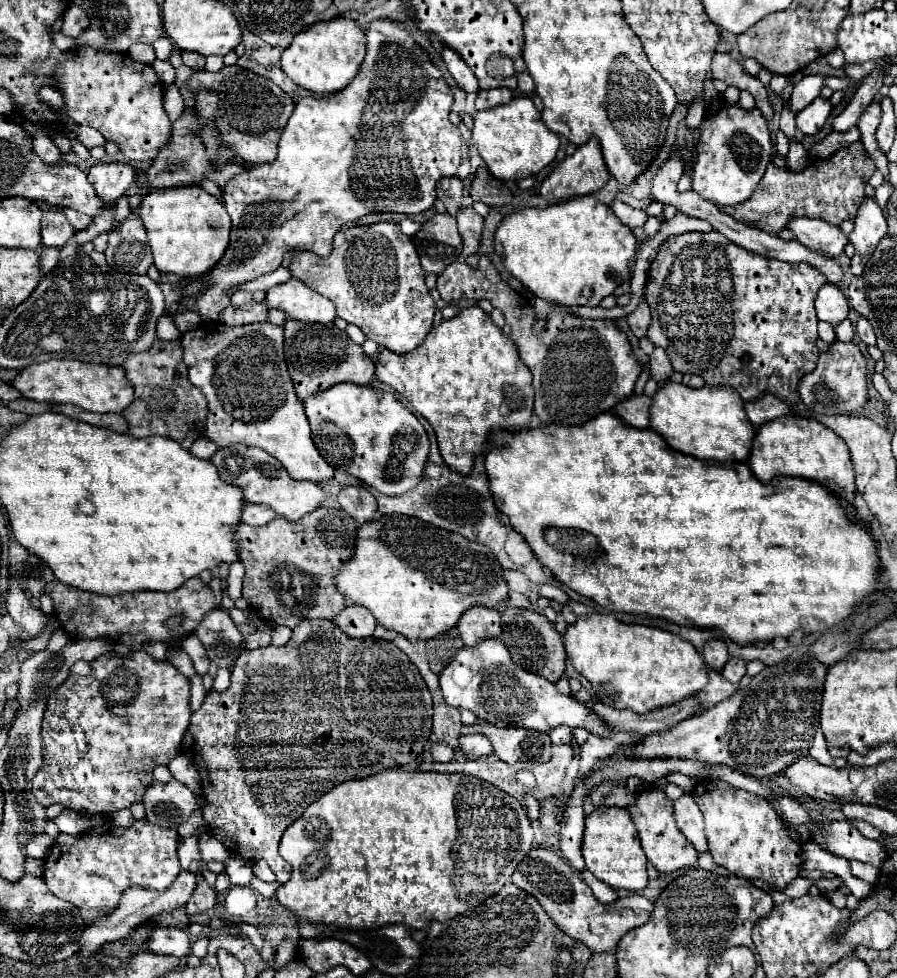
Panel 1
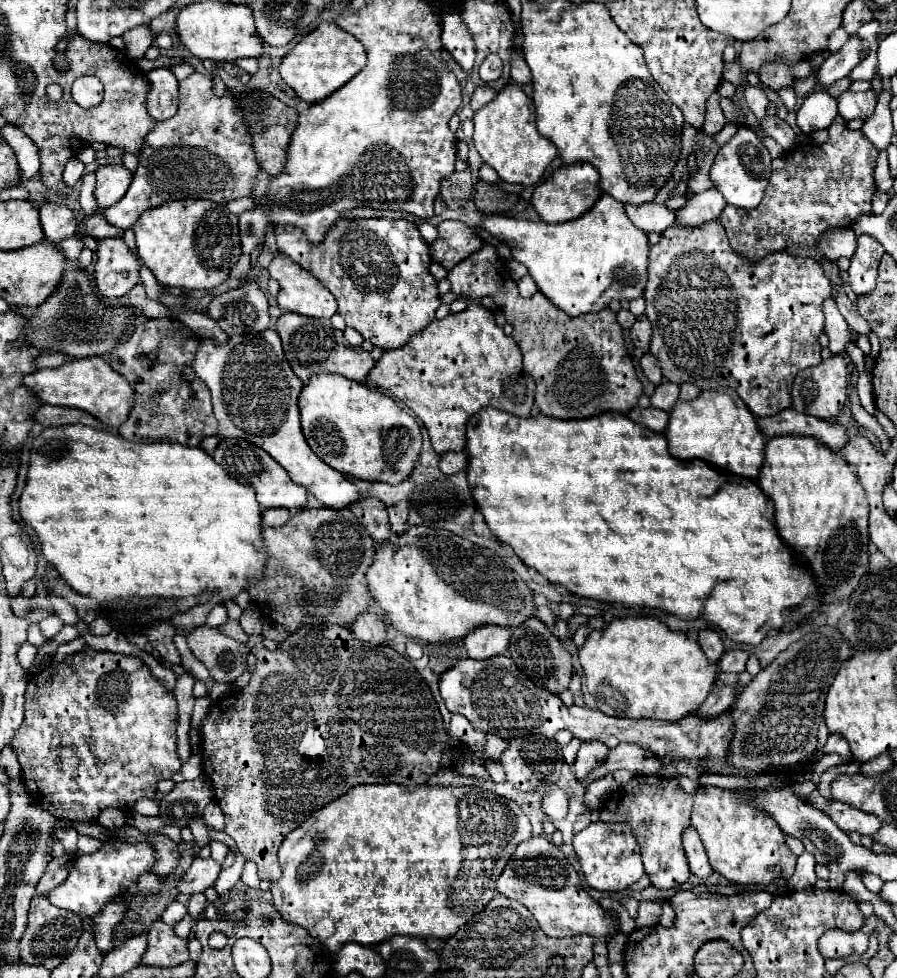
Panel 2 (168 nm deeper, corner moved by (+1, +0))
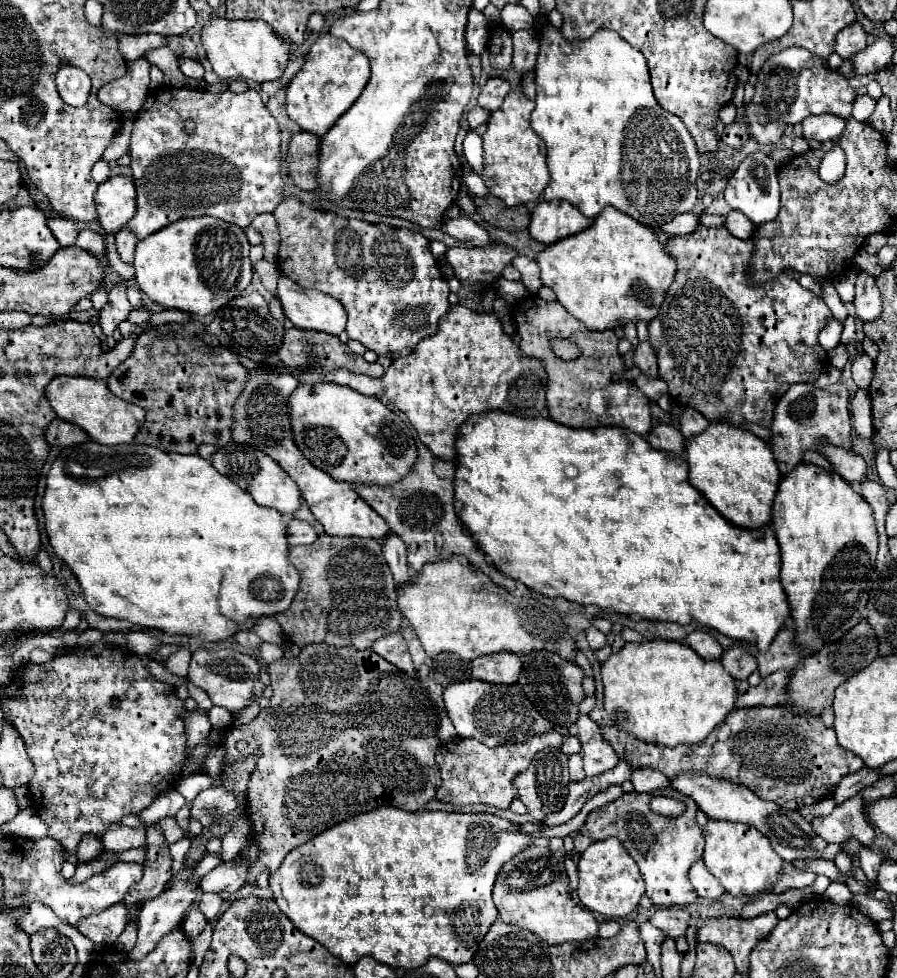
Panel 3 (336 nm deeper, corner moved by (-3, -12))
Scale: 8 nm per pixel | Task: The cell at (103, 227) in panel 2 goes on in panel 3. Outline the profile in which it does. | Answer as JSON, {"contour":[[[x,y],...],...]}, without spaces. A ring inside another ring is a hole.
{"contour":[[[121,228],[117,234],[117,250],[119,250],[119,256],[123,262],[133,262],[133,252],[135,252],[135,246],[139,242],[139,238],[129,230],[129,228]]]}

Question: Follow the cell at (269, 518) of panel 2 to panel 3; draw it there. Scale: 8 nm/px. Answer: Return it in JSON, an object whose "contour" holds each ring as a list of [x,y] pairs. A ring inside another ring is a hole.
{"contour":[[[291,520],[287,526],[287,538],[289,538],[289,546],[309,546],[317,540],[319,532],[315,526],[301,522],[301,520]]]}

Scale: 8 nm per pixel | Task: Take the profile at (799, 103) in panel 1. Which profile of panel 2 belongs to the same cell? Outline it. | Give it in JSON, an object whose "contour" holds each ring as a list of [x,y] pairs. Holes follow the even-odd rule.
{"contour":[[[851,36],[851,40],[839,52],[829,54],[829,58],[819,66],[819,70],[815,72],[817,86],[827,88],[837,80],[847,78],[849,72],[861,62],[863,56],[865,56],[865,50],[861,46],[861,40],[857,36]]]}

